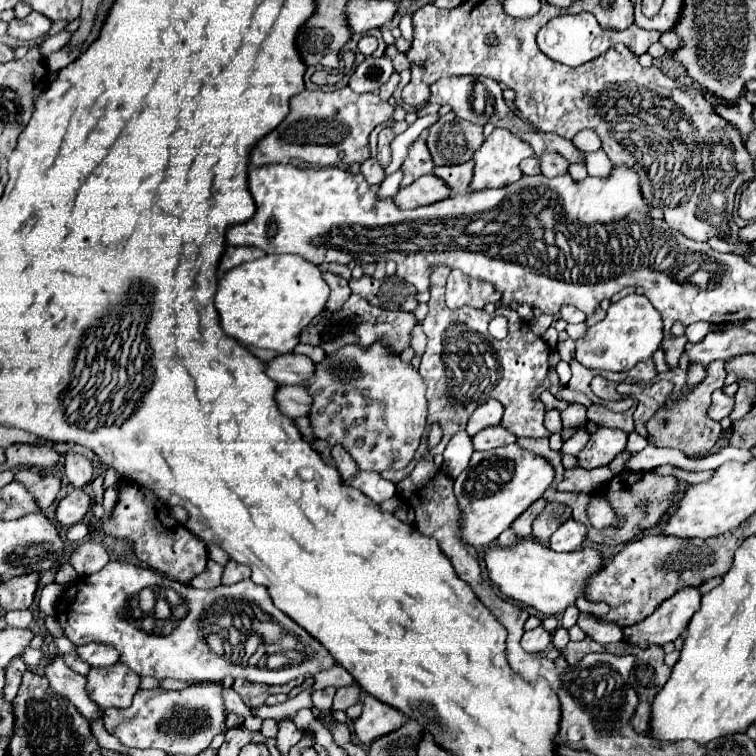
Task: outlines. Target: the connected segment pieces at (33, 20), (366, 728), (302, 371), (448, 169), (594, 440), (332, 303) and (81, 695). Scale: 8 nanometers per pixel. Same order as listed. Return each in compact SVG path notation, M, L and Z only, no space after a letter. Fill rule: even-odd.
M30 12L24 20L12 20L8 24L8 34L20 42L28 42L28 40L36 40L48 34L52 26L52 20L48 20L44 14L40 12Z
M366 696L362 716L354 722L354 738L360 744L372 744L376 738L398 730L404 724L404 714L380 704L374 696Z
M282 354L266 362L266 372L276 384L304 384L304 380L312 378L314 364L306 356Z
M472 160L460 166L438 166L434 168L434 174L446 182L446 186L450 188L450 196L464 194L472 180Z
M598 428L594 434L590 434L588 444L584 450L576 456L578 466L592 470L598 466L608 466L626 446L628 434L614 428Z
M324 272L322 278L326 280L326 284L330 286L330 296L328 296L328 302L326 302L326 308L330 312L336 312L338 308L342 308L344 300L348 300L348 296L352 294L348 282L338 276L338 274L332 274L332 272Z
M60 654L44 668L44 676L50 682L50 688L56 694L60 694L66 700L70 700L78 708L78 712L84 718L88 718L88 722L92 722L94 718L100 716L100 708L96 708L96 704L92 704L92 700L88 700L84 676L76 674L74 670L70 670L64 664L64 660L62 660Z

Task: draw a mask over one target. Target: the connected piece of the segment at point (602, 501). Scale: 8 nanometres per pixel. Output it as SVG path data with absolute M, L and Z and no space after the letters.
M596 494L596 498L588 504L588 518L590 518L590 524L594 528L618 528L622 522L616 518L610 502L600 494Z

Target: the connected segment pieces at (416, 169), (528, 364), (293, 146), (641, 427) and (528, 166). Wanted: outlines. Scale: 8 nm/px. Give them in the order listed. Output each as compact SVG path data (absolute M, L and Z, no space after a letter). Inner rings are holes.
M416 138L408 150L408 156L406 160L402 162L400 170L404 172L404 178L402 178L402 186L410 186L414 180L418 180L420 176L424 174L432 174L432 168L434 168L434 162L430 158L430 152L426 148L426 140L422 138Z
M442 264L434 266L430 272L430 300L428 314L424 318L424 332L428 336L428 344L420 364L420 374L427 385L427 425L414 460L402 470L388 470L382 474L394 484L400 482L400 478L406 478L418 464L418 460L428 452L427 435L432 424L440 424L444 430L442 442L430 450L432 456L436 456L444 452L448 440L458 430L466 428L470 414L478 408L478 398L494 398L502 402L504 414L500 424L512 434L530 438L550 436L544 428L544 404L532 398L532 390L548 376L548 344L530 330L530 326L518 316L516 310L508 306L496 308L494 314L468 306L450 310L444 302L444 286L448 274L450 268ZM494 316L506 316L510 322L510 330L504 340L494 340L488 334L488 322Z
M348 86L332 92L304 90L290 98L290 112L278 128L260 138L248 160L248 168L258 168L274 162L290 162L294 158L314 166L352 166L370 158L370 132L392 118L394 108L382 102L378 94L356 94Z
M658 380L648 386L638 386L638 384L620 384L620 392L634 396L638 400L638 408L634 412L635 430L643 437L647 438L646 420L664 404L664 400L672 392L672 382L668 380Z
M532 156L532 158L528 158L528 160L522 160L522 162L520 162L520 170L522 170L522 174L526 174L526 176L540 174L538 158L536 158L536 156Z

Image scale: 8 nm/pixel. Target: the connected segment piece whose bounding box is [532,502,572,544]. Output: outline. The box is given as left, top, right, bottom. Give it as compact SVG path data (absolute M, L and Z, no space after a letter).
M548 502L546 508L540 512L540 516L532 524L532 536L540 544L548 544L548 538L554 534L554 530L564 524L570 518L572 510L564 504Z

